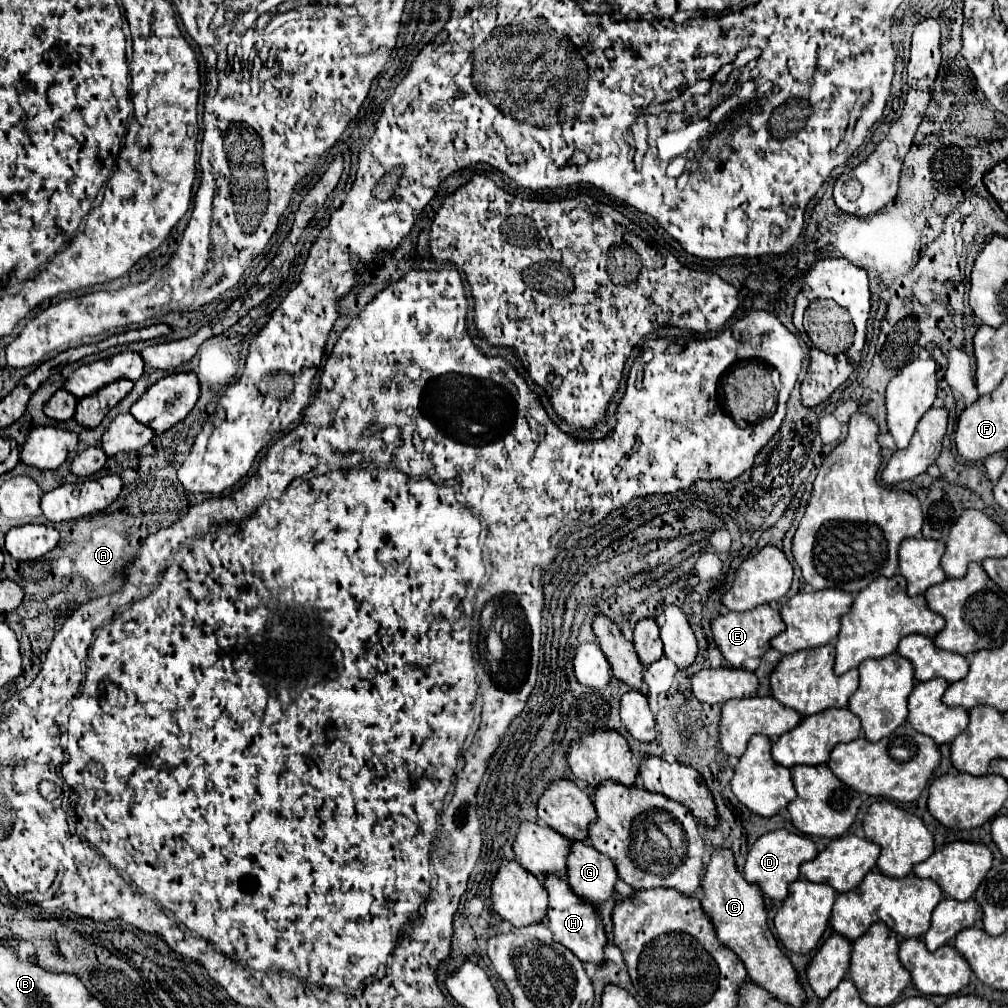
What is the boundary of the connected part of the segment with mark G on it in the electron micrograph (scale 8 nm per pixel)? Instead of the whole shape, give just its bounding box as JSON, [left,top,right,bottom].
[567,840,617,906]

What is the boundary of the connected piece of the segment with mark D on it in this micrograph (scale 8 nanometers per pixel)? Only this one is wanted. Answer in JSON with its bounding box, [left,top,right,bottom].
[743,830,817,900]

